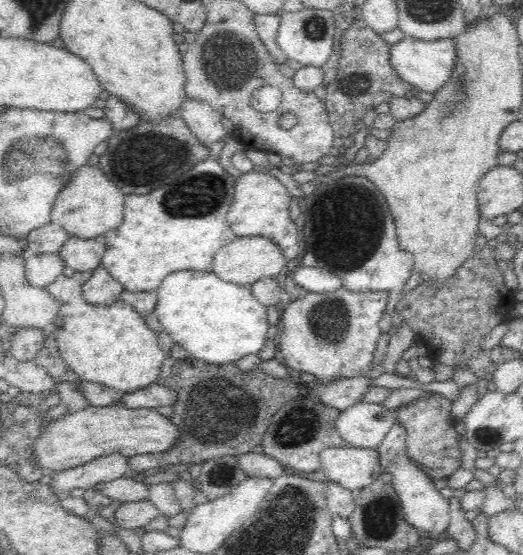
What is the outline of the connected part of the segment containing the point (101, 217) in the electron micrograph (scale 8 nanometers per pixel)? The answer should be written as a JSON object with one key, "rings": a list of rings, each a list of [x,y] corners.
{"rings":[[[80,165],[59,190],[50,213],[50,221],[61,225],[68,236],[93,239],[103,236],[109,230],[116,230],[124,218],[124,197],[126,195],[102,172],[102,169]]]}

